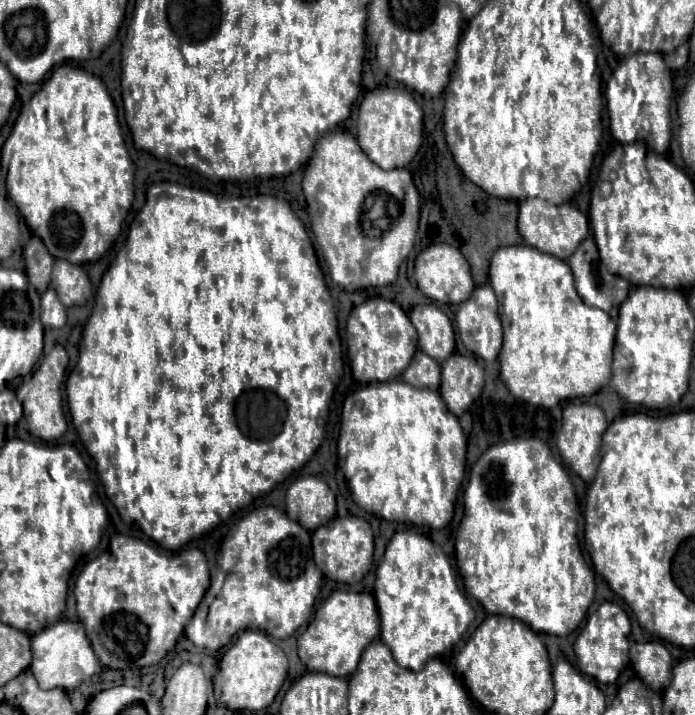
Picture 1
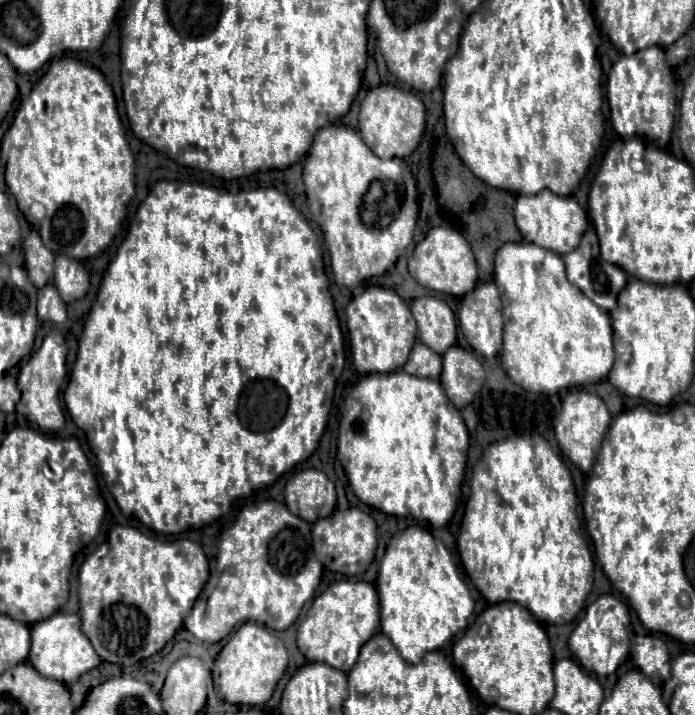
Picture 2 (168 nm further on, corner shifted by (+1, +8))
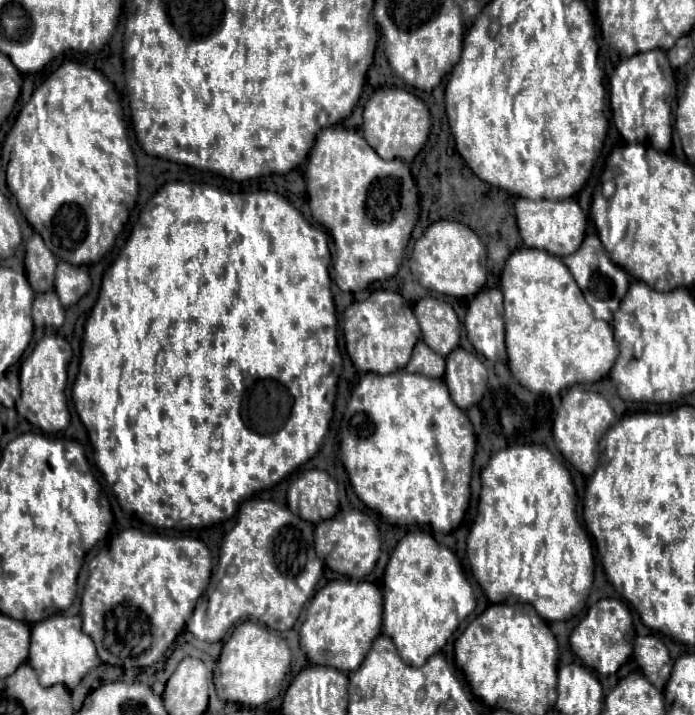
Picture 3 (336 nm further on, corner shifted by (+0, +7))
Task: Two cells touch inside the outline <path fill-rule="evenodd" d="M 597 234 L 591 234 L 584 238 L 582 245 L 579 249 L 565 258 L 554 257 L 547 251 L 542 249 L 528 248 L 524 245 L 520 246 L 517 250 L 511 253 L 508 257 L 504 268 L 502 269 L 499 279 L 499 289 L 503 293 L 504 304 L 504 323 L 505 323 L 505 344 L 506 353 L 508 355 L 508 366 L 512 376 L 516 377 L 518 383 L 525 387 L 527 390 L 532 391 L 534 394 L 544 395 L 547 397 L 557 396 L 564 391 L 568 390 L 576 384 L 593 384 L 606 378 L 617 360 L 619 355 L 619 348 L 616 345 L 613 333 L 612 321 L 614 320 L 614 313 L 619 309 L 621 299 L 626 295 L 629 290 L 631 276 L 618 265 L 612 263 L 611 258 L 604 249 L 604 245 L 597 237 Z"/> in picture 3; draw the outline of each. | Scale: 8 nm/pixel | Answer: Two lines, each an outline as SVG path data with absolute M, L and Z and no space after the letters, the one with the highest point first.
M591 234L584 238L579 249L563 258L563 262L572 273L574 281L583 292L585 301L590 305L595 317L603 321L613 321L614 313L619 309L621 299L629 290L631 276L626 270L612 263L597 236L597 234Z
M522 245L520 248L513 251L511 256L508 257L504 268L502 269L499 281L499 289L503 293L503 318L506 332L505 344L506 353L508 355L507 362L512 376L516 377L517 382L520 383L522 387L532 391L534 394L553 397L564 393L564 391L568 390L568 388L571 388L572 386L575 386L576 384L593 384L601 381L606 378L608 374L610 374L610 371L620 352L614 339L612 321L603 321L602 319L597 319L597 317L595 317L590 305L587 301L585 301L583 292L578 288L577 282L574 281L572 273L570 273L569 268L565 266L563 258L554 257L554 255L551 255L542 249L528 248Z

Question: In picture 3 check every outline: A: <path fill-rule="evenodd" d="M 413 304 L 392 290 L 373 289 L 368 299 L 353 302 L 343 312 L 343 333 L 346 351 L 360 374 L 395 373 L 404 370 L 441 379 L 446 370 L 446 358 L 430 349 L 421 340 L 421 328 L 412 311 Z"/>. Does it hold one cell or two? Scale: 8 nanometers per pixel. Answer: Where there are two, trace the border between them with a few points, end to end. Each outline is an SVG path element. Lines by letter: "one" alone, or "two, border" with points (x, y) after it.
A: two, border (420, 340), (414, 345), (408, 361), (403, 367), (404, 369)

